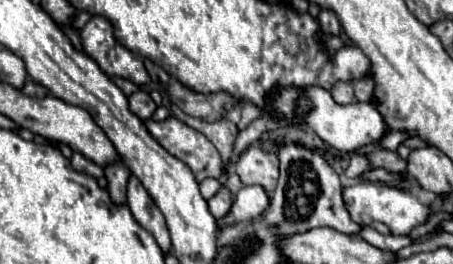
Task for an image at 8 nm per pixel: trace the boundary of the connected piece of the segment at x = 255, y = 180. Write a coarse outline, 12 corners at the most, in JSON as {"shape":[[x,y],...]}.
{"shape":[[254,145],[240,155],[236,173],[244,185],[270,195],[280,161]]}

